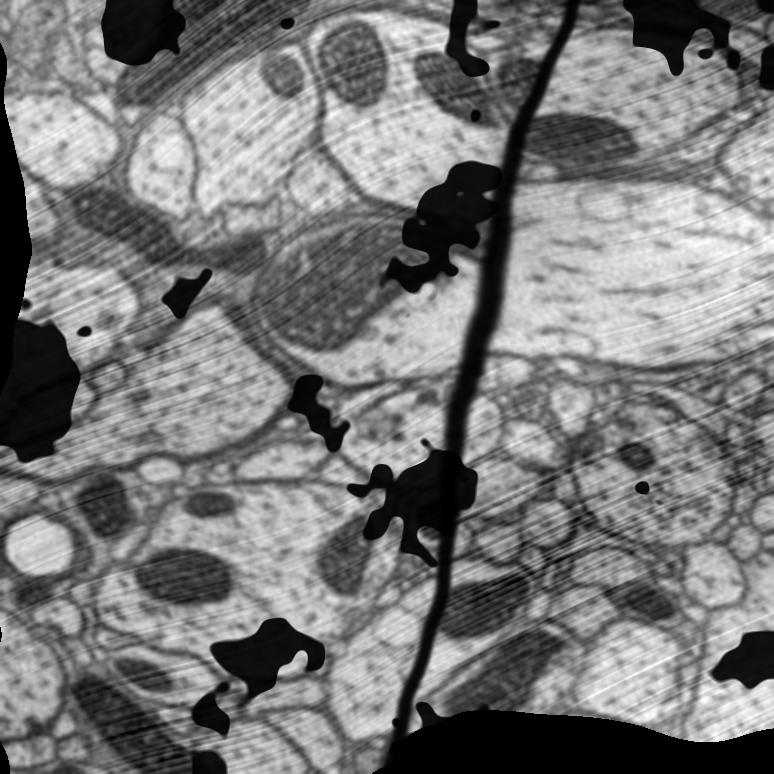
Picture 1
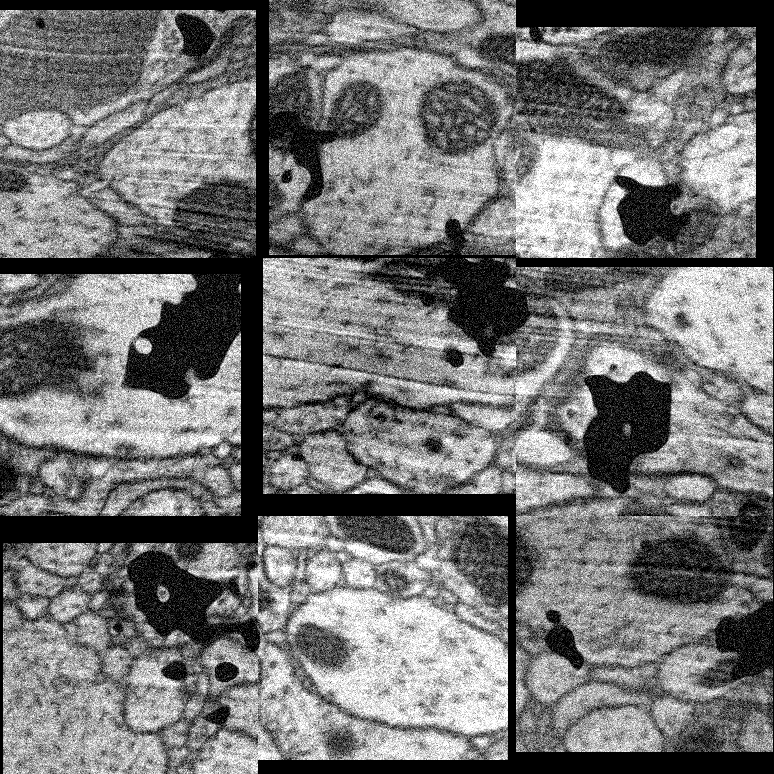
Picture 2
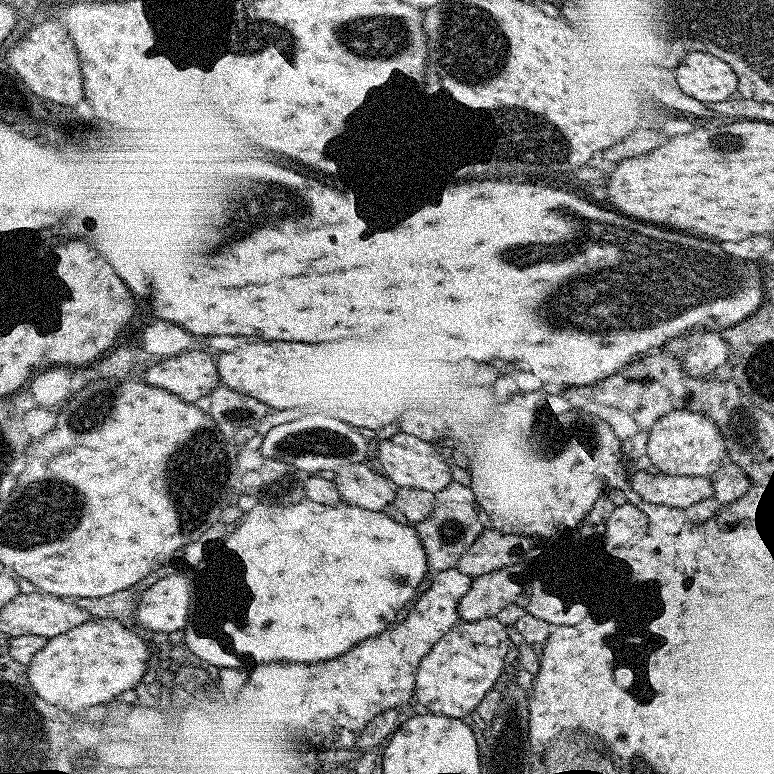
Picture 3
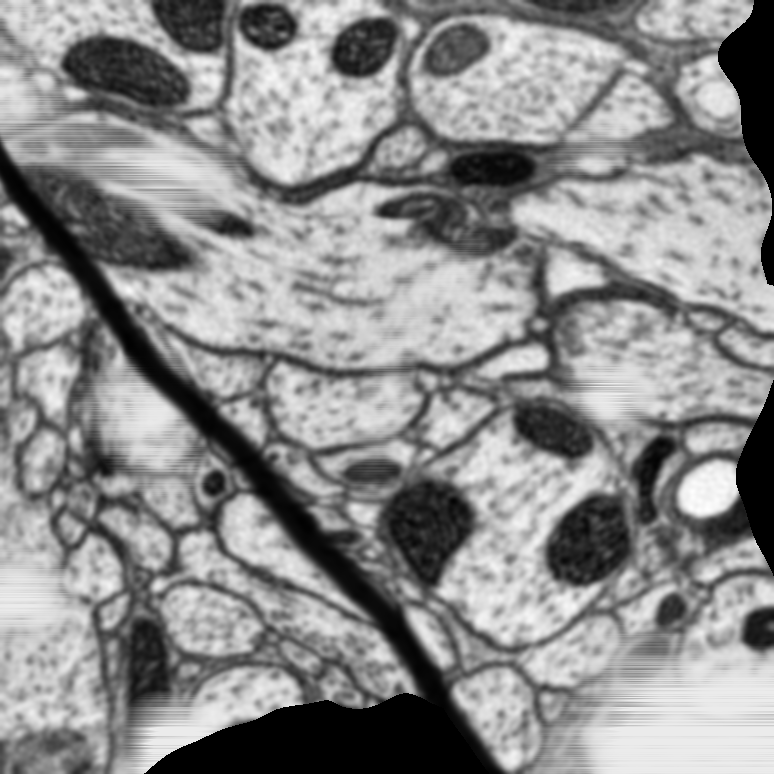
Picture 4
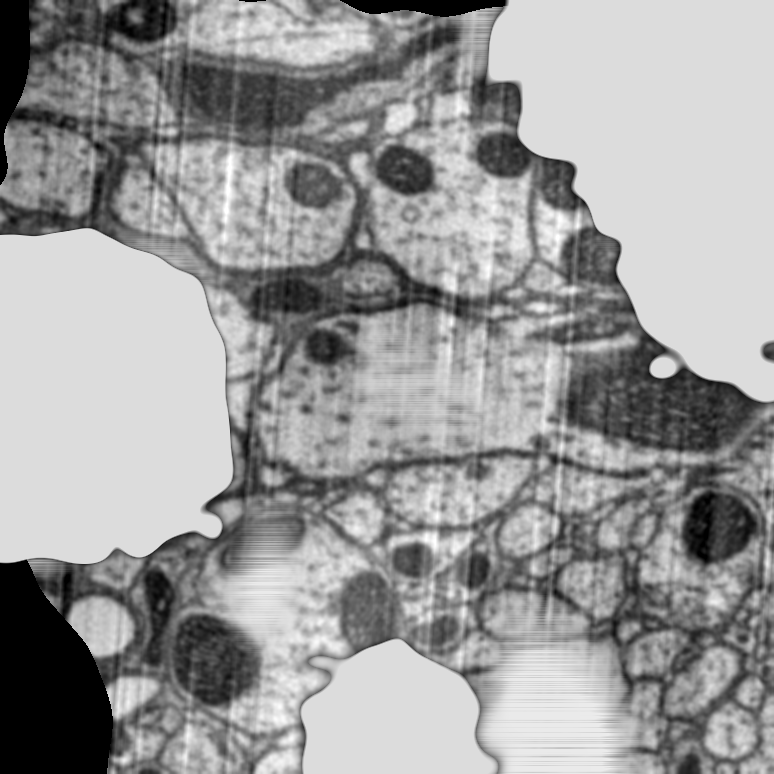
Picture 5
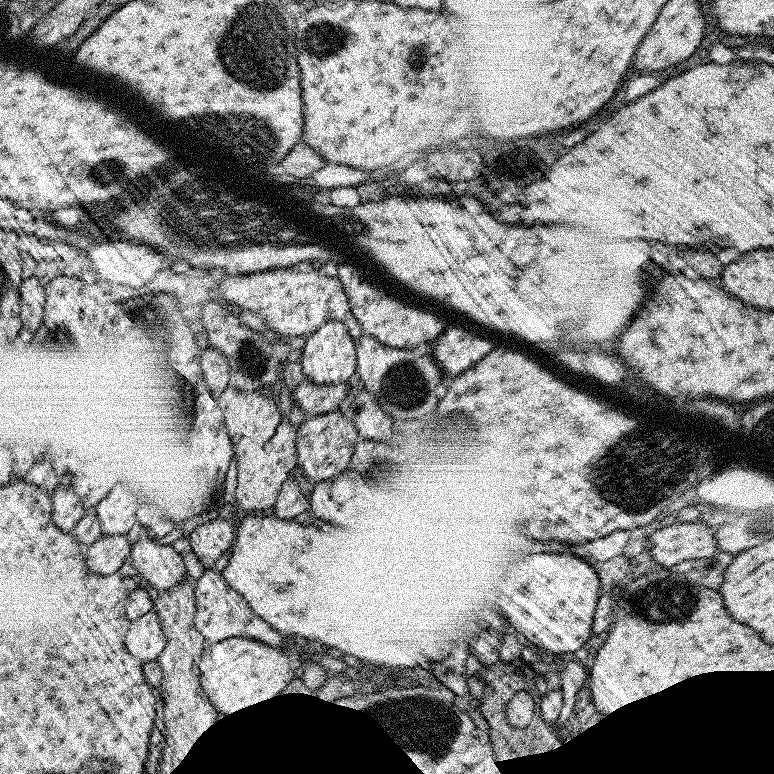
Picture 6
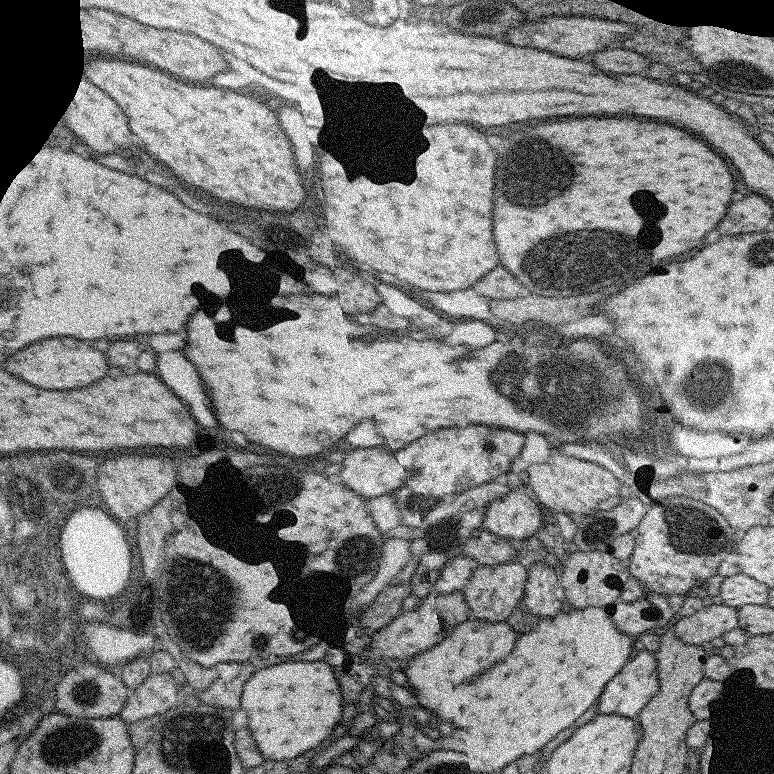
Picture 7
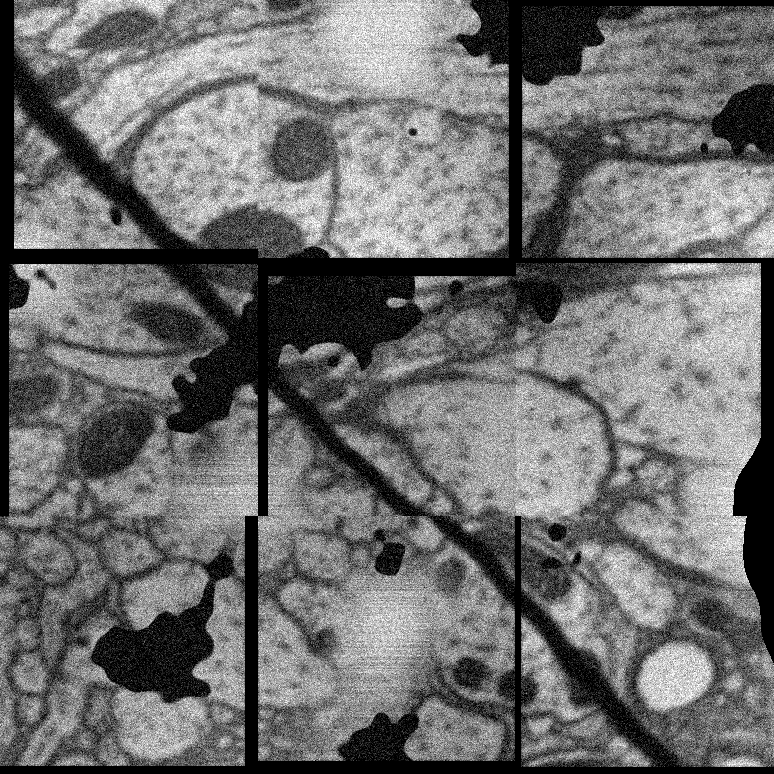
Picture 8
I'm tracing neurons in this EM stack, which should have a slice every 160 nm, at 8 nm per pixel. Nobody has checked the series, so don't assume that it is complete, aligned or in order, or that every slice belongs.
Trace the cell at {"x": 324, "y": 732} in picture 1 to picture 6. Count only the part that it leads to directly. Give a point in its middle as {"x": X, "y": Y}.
{"x": 676, "y": 543}

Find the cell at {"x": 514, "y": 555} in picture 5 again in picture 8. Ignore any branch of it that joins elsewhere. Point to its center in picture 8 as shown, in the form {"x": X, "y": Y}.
{"x": 344, "y": 505}

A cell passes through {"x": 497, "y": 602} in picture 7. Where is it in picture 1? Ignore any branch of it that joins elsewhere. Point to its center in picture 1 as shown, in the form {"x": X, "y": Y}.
{"x": 499, "y": 542}

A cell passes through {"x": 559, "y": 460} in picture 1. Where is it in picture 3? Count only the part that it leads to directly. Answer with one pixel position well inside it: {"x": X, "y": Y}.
{"x": 419, "y": 424}

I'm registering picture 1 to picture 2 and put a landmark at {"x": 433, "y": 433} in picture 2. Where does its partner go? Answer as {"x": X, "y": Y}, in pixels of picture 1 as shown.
{"x": 405, "y": 414}

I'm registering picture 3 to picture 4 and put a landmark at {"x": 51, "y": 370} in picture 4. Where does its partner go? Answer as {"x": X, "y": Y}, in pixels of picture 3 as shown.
{"x": 662, "y": 488}

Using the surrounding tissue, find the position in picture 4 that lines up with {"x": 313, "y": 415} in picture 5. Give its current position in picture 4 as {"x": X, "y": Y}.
{"x": 486, "y": 292}

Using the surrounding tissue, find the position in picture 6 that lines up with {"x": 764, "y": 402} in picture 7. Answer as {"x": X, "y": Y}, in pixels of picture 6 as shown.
{"x": 55, "y": 192}

